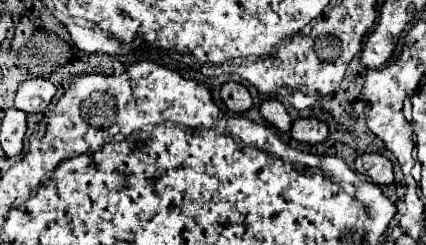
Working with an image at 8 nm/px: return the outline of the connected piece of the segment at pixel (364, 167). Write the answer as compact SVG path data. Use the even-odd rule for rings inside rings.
M364 153L354 161L356 171L370 177L376 185L390 185L394 181L392 161L378 153Z

